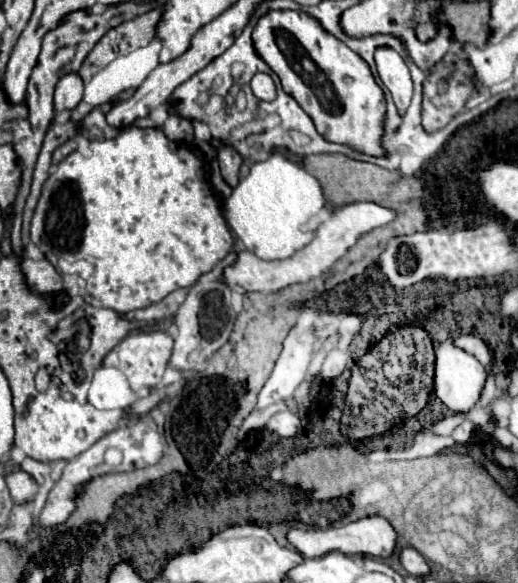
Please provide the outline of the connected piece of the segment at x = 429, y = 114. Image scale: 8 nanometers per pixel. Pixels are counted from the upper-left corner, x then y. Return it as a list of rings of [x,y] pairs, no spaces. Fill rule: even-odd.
[[[447,54],[443,60],[439,60],[429,72],[423,82],[423,126],[427,132],[435,132],[437,128],[447,126],[453,116],[457,116],[465,102],[475,92],[477,74],[475,68],[467,62],[467,58],[459,58],[455,54]]]

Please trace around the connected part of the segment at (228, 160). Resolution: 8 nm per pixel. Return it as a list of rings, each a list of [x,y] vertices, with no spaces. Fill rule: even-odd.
[[[225,146],[219,150],[219,168],[221,168],[221,176],[223,180],[235,188],[239,182],[239,166],[241,166],[241,156],[237,154],[237,150],[233,150],[231,146]]]

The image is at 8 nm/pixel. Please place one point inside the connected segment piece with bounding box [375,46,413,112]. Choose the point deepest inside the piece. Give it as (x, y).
(391, 67)

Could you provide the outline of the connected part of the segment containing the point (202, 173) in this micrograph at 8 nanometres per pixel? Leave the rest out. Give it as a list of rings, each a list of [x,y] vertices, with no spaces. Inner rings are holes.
[[[127,128],[113,140],[95,140],[91,142],[91,154],[83,156],[79,152],[69,154],[61,164],[57,164],[55,172],[49,174],[47,182],[43,184],[41,198],[37,202],[33,220],[31,220],[31,242],[45,254],[45,258],[55,266],[59,258],[65,258],[69,262],[75,260],[87,260],[93,264],[95,272],[87,280],[81,280],[81,284],[87,286],[87,296],[83,300],[95,308],[111,308],[117,312],[131,312],[137,308],[147,308],[155,302],[161,302],[169,292],[177,288],[189,288],[201,274],[209,272],[221,258],[225,258],[235,246],[233,246],[233,234],[229,232],[229,226],[221,214],[221,208],[213,196],[209,172],[203,160],[199,160],[191,148],[185,144],[171,142],[161,130],[155,128]]]

